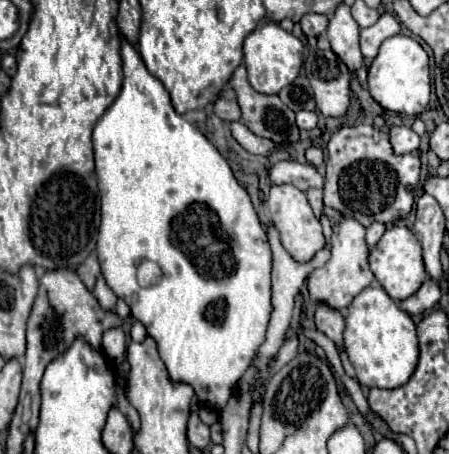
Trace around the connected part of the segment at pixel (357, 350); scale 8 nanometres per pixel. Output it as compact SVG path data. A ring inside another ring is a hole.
M381 286L363 288L347 308L345 352L355 366L357 380L367 388L397 388L413 374L419 358L417 330L409 314L401 312Z

